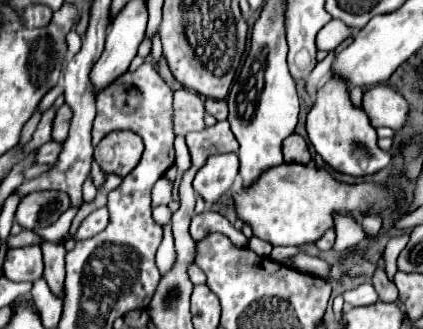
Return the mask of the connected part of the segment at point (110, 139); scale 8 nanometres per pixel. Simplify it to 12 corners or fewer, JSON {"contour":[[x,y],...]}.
{"contour":[[131,130],[109,132],[95,146],[107,174],[127,176],[143,154]]}

